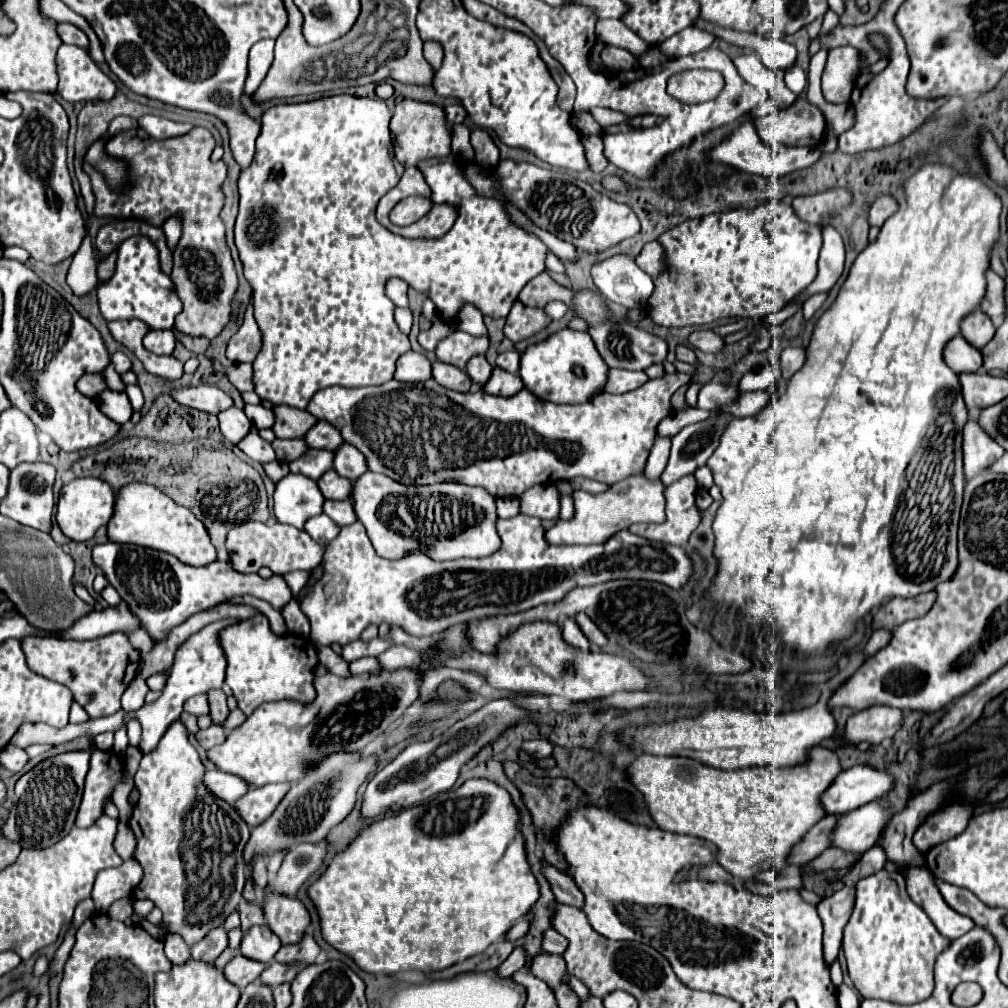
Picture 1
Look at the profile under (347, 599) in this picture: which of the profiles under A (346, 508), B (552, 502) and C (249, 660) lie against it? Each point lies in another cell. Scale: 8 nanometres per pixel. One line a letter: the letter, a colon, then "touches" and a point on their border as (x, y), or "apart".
A: touches (348, 524)
B: touches (531, 515)
C: touches (312, 642)

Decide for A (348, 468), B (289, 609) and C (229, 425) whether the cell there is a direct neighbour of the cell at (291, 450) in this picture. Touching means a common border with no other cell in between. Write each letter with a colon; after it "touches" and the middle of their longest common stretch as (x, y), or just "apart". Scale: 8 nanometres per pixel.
A: apart
B: apart
C: apart

